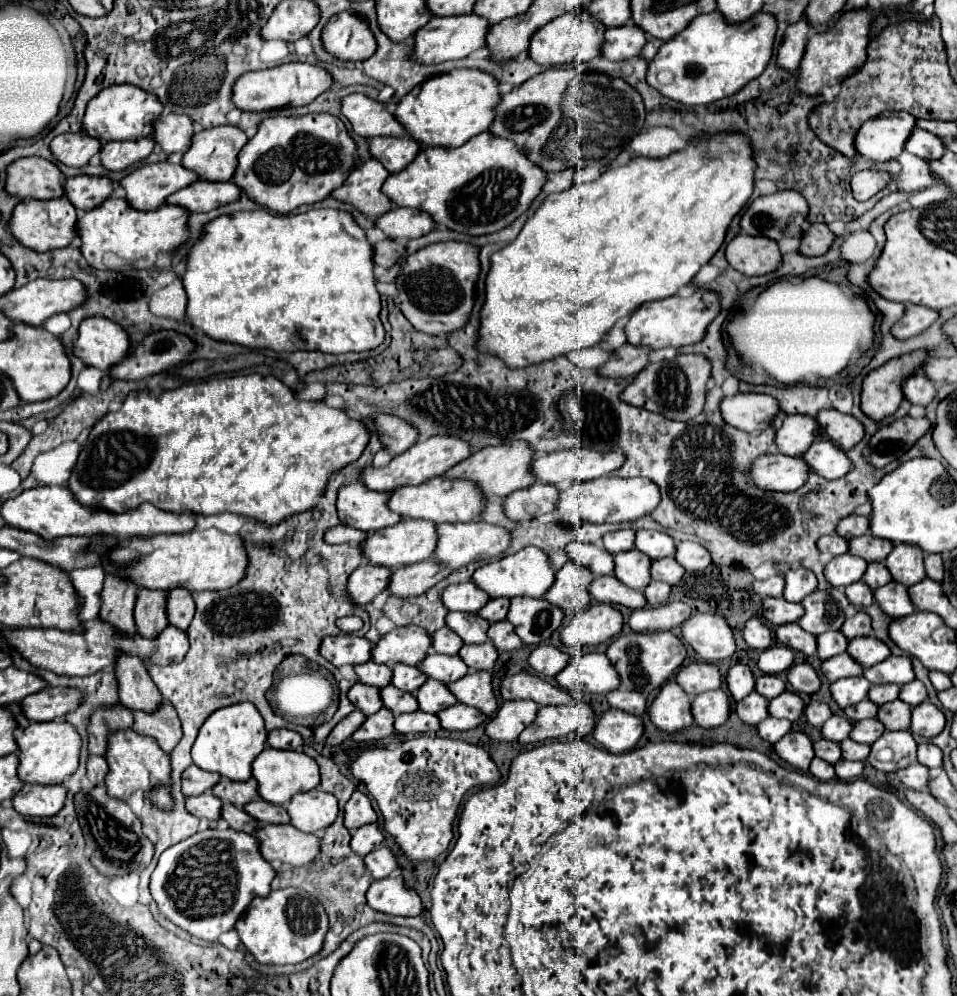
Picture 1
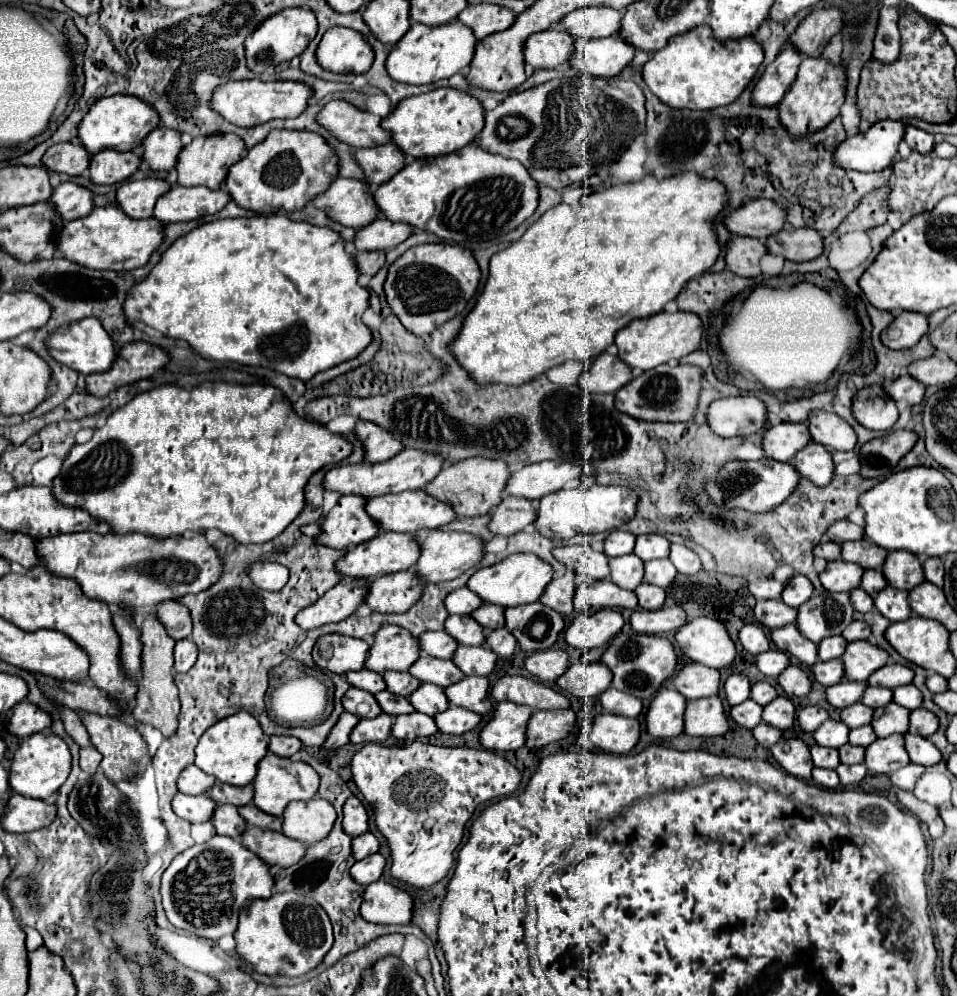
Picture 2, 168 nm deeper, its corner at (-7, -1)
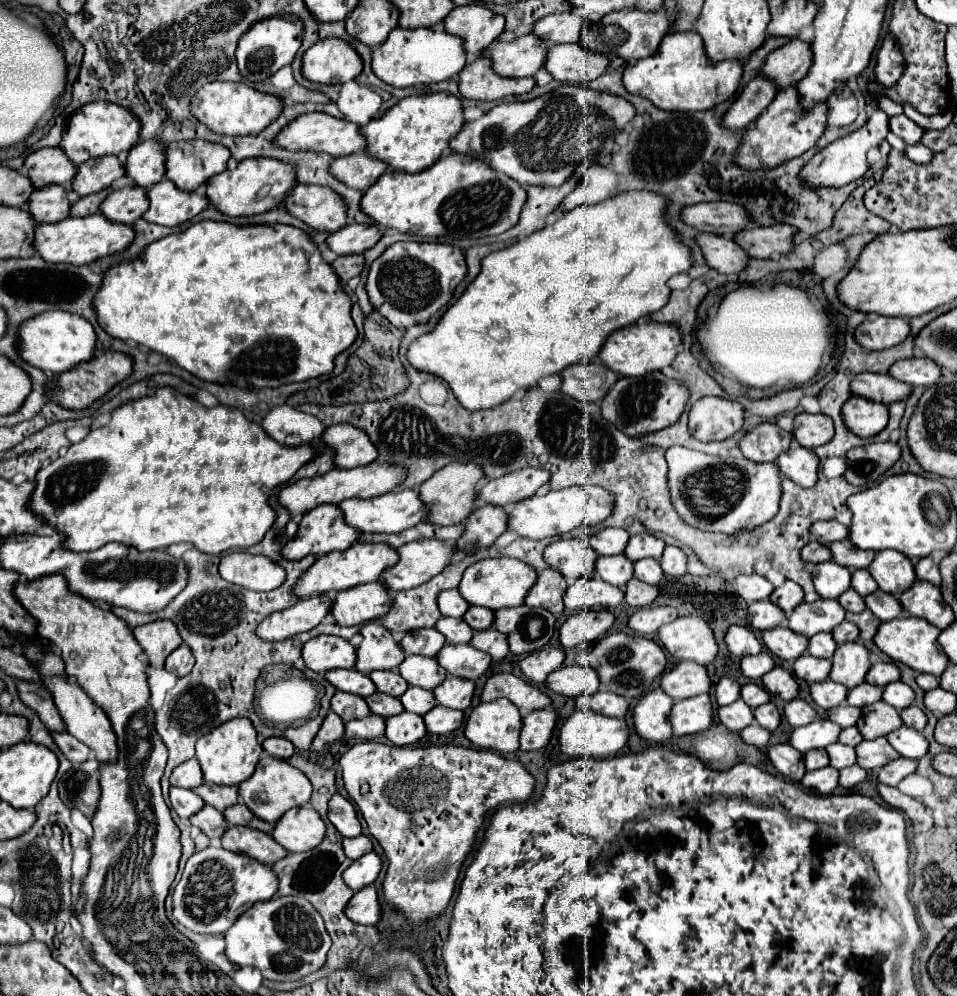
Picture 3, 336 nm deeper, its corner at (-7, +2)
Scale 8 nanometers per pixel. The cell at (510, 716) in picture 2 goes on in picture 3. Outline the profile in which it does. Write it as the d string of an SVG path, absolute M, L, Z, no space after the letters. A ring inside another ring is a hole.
M510 700L480 702L466 720L464 736L478 748L502 754L518 750L522 716Z

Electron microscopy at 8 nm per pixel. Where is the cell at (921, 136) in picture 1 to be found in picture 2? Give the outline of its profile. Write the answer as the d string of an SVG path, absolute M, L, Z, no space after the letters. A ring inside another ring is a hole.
M908 125L908 131L904 133L904 141L910 145L910 149L922 153L922 155L930 155L934 151L934 135L926 133L922 129L916 129L912 125Z

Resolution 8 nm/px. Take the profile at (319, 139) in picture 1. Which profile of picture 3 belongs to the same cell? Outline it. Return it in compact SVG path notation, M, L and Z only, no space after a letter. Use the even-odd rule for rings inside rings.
M248 158L242 160L234 170L224 170L222 174L212 176L206 182L206 198L210 206L226 216L254 216L280 206L284 192L294 186L296 180L292 180L292 168L288 168L288 164L272 158Z

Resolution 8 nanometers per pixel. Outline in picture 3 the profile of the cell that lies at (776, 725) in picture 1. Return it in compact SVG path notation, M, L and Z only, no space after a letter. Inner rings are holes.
M754 724L754 726L744 728L744 730L740 732L740 738L742 738L746 744L752 744L752 746L756 746L756 748L764 748L766 742L768 742L768 738L770 738L770 732L764 730L764 728L760 728L758 724Z

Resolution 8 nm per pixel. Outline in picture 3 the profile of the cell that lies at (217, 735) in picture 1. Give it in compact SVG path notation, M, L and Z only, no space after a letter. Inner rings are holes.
M246 718L224 722L196 742L196 758L200 762L204 782L222 784L222 786L232 786L248 780L254 774L260 752L262 746L256 742L256 730Z

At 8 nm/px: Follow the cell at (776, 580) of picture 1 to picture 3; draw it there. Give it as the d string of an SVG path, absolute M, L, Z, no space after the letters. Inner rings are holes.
M752 574L752 576L738 576L734 580L734 590L740 598L744 598L750 604L756 600L766 600L772 594L774 586L764 576Z

